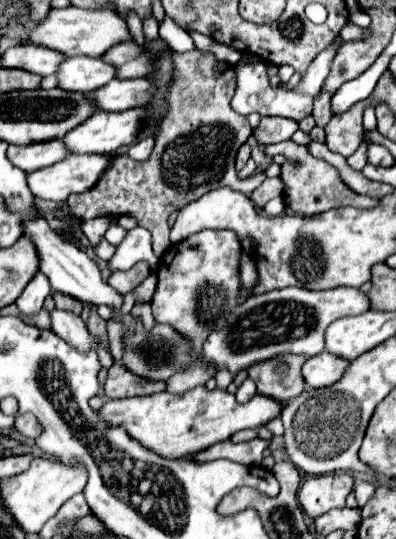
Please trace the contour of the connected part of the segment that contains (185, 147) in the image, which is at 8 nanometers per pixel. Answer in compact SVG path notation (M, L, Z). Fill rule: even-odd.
M200 51L172 53L172 65L172 81L164 95L166 113L160 119L152 155L146 161L116 155L92 189L70 195L66 201L68 209L80 221L102 215L134 217L140 227L152 233L152 249L158 257L172 245L168 217L174 211L218 187L232 187L248 193L260 185L252 183L252 189L246 189L246 181L238 179L234 169L238 147L252 135L248 121L238 117L230 107L236 87L234 67Z

